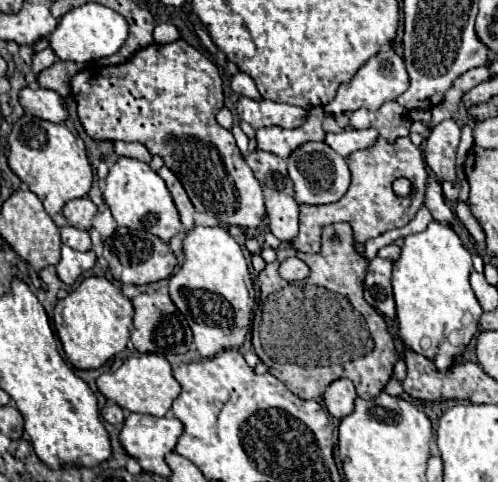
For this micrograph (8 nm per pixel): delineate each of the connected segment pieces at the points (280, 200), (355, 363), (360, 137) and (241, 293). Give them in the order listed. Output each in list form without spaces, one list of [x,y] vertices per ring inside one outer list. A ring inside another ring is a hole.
[[[256,148],[252,154],[248,154],[246,162],[248,162],[254,176],[258,178],[258,182],[264,188],[266,212],[268,212],[268,218],[270,218],[272,234],[282,242],[292,240],[296,236],[296,230],[298,230],[298,204],[294,202],[294,190],[292,190],[292,180],[290,180],[288,170],[286,170],[286,162],[280,156],[272,154],[272,152],[264,152],[260,148]]]
[[[336,222],[322,228],[322,250],[318,254],[302,254],[291,246],[278,248],[274,262],[266,264],[260,272],[260,302],[262,302],[262,324],[260,324],[260,348],[256,354],[264,364],[270,366],[270,374],[286,384],[298,398],[318,400],[324,394],[324,388],[336,378],[350,378],[356,386],[360,398],[378,396],[388,380],[396,360],[400,358],[394,348],[394,338],[388,332],[384,318],[364,300],[364,274],[368,268],[368,258],[360,256],[356,250],[356,240],[348,222]],[[334,230],[340,234],[340,240],[334,244]],[[296,256],[304,258],[310,266],[308,280],[302,282],[284,282],[278,276],[278,266],[284,258]]]
[[[344,128],[342,132],[338,132],[338,134],[326,134],[326,138],[324,138],[324,142],[332,148],[332,150],[336,150],[340,156],[348,156],[348,154],[352,154],[352,152],[356,152],[356,150],[362,150],[362,148],[368,148],[368,146],[372,146],[372,142],[376,140],[376,130],[372,130],[372,128],[368,128],[368,130],[356,130],[356,128]]]
[[[194,226],[184,238],[184,254],[186,262],[170,278],[170,298],[188,318],[198,352],[208,358],[222,350],[242,346],[250,330],[254,306],[250,272],[242,248],[222,226]]]

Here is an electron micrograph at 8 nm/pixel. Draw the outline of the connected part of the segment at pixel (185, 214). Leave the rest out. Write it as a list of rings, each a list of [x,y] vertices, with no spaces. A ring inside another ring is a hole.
[[[162,166],[162,168],[158,170],[158,174],[164,178],[170,194],[172,194],[172,198],[174,198],[174,204],[176,204],[176,208],[178,208],[178,212],[180,212],[180,220],[182,220],[184,228],[190,230],[190,228],[194,226],[194,212],[196,212],[196,210],[194,210],[194,206],[192,206],[192,202],[190,202],[190,198],[188,198],[188,194],[186,194],[186,190],[184,190],[184,186],[182,186],[180,180],[176,178],[176,174],[174,174],[170,168],[166,168],[166,166]]]

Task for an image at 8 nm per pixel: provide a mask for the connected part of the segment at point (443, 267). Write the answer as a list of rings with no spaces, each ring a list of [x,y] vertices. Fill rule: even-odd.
[[[432,222],[424,232],[404,238],[402,256],[394,262],[392,286],[396,300],[398,338],[416,354],[434,362],[438,372],[448,372],[466,352],[468,342],[478,332],[482,306],[468,282],[472,256],[460,236],[444,224]],[[422,340],[430,344],[422,348]]]

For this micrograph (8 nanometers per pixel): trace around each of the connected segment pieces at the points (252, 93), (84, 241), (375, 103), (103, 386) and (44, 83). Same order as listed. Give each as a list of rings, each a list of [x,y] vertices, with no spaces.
[[[236,72],[232,76],[232,90],[242,96],[248,96],[248,98],[260,98],[254,80],[246,72]]]
[[[64,226],[60,228],[60,234],[62,234],[62,244],[74,248],[74,250],[80,250],[80,252],[86,252],[92,248],[92,242],[90,242],[90,234],[86,230],[78,230],[74,226]]]
[[[390,48],[390,50],[382,50],[376,56],[372,56],[358,72],[356,76],[342,84],[336,92],[336,98],[324,106],[324,112],[330,116],[338,116],[338,114],[346,114],[346,112],[354,112],[358,108],[366,108],[366,110],[378,110],[384,102],[396,100],[398,96],[402,96],[408,90],[408,72],[404,66],[404,60]]]
[[[138,354],[138,356],[126,358],[118,370],[100,374],[96,384],[106,398],[116,400],[118,406],[122,406],[124,410],[152,414],[152,416],[166,416],[172,402],[180,396],[180,390],[182,390],[178,380],[172,376],[170,362],[158,354]]]
[[[54,62],[50,68],[42,70],[38,74],[38,84],[42,88],[54,90],[60,96],[70,96],[72,88],[70,88],[70,78],[76,76],[78,72],[82,72],[86,68],[86,64],[76,64],[76,62]]]

